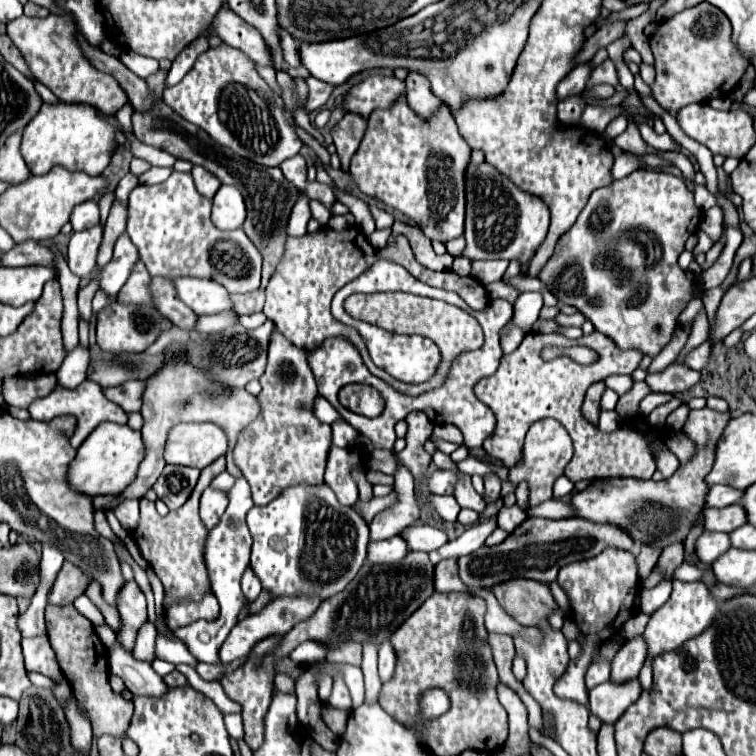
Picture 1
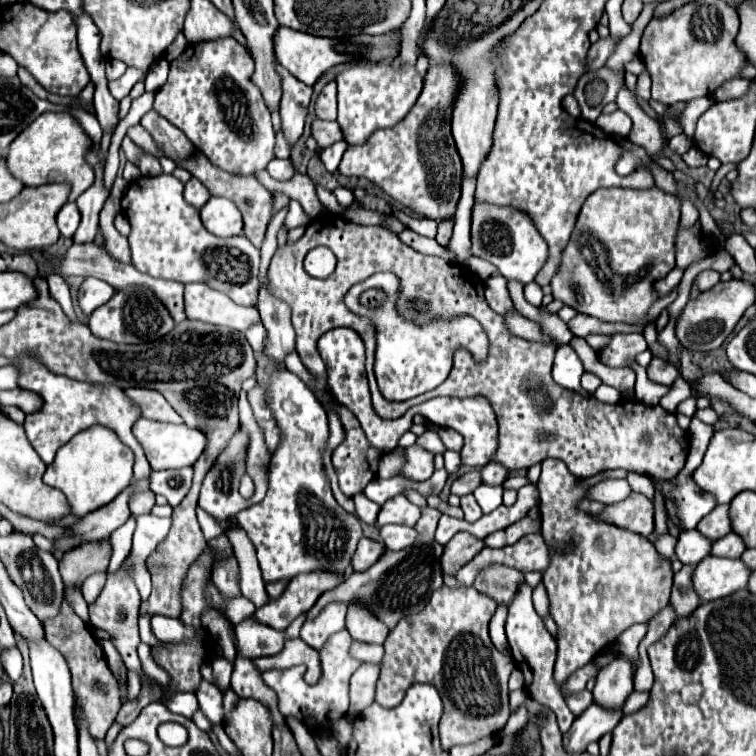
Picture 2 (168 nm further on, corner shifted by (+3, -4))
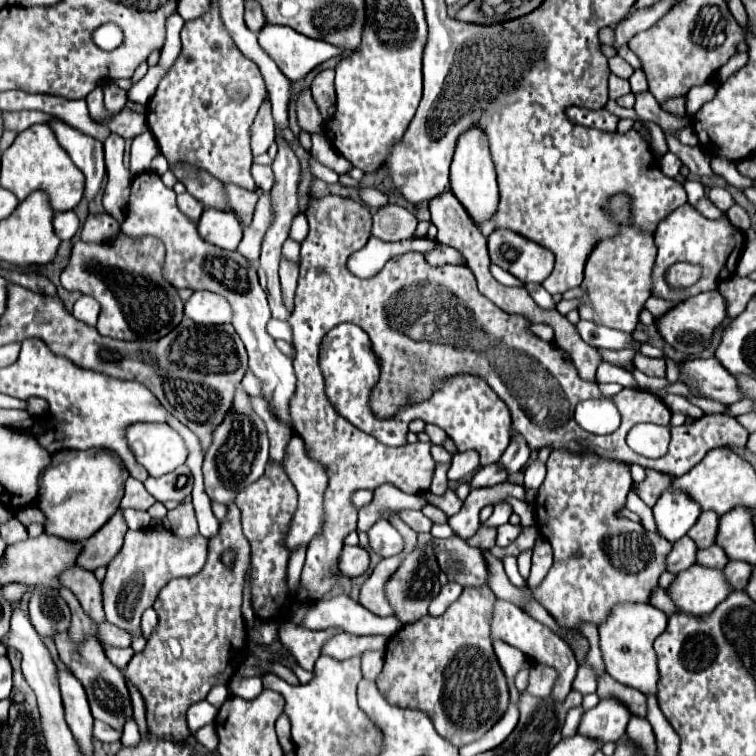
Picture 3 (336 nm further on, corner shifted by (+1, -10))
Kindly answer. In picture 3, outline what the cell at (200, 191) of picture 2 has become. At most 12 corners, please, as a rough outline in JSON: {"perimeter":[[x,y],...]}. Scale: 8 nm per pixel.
{"perimeter":[[188,192],[178,196],[178,206],[198,222],[204,204],[196,202]]}

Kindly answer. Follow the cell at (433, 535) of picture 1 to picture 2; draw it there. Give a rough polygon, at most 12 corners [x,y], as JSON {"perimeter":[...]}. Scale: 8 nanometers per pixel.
{"perimeter":[[386,524],[380,538],[388,550],[414,544],[416,532],[410,526]]}

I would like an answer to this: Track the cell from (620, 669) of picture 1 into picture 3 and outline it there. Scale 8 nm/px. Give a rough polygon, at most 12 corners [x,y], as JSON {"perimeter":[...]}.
{"perimeter":[[616,698],[586,710],[578,732],[600,742],[626,734],[630,712]]}

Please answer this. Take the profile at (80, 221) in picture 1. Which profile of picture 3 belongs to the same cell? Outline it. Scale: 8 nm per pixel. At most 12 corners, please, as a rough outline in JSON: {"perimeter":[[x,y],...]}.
{"perimeter":[[74,210],[54,214],[60,240],[74,238],[80,230]]}

